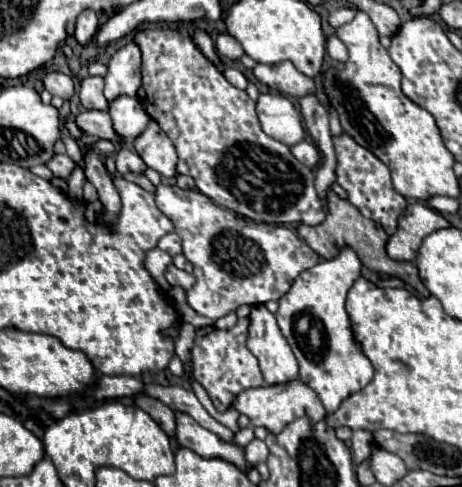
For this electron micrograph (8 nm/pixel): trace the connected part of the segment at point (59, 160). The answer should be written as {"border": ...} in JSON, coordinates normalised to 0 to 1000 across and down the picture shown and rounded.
{"border":[[[121,316],[104,337],[100,337],[121,366],[134,366],[134,370],[147,370],[152,353],[160,349],[160,333],[147,316]]]}

